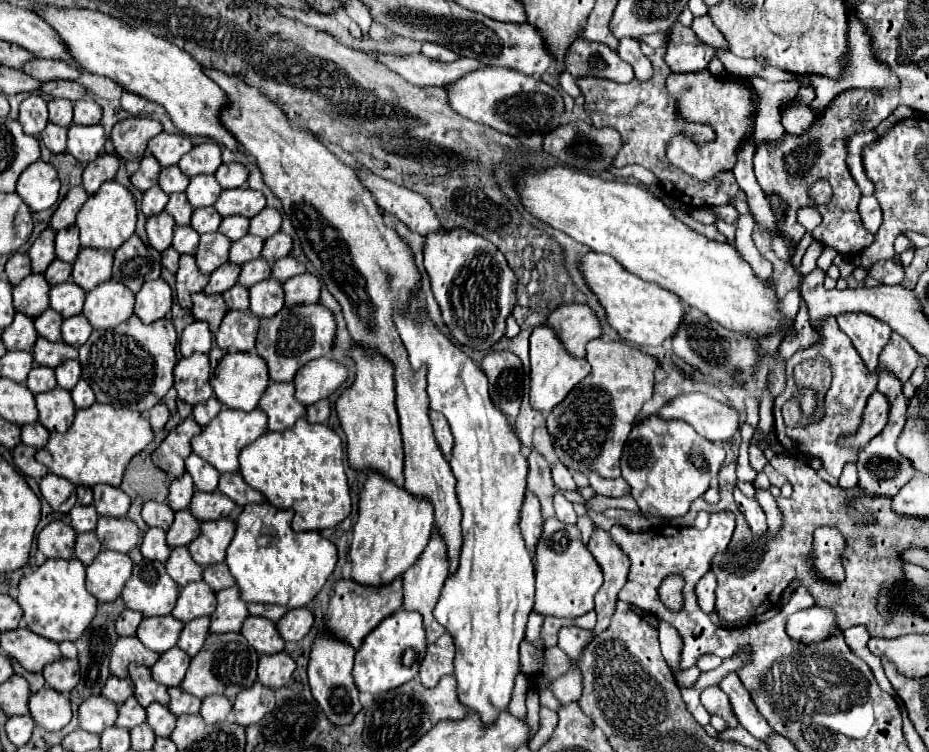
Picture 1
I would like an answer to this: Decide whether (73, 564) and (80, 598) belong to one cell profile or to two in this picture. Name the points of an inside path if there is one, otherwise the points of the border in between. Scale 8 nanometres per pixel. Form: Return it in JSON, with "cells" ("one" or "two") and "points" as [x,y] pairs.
{"cells":"one","points":[[75,581]]}

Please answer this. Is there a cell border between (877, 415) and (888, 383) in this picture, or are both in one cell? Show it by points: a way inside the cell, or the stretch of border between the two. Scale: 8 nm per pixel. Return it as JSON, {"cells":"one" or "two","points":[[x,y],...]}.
{"cells":"two","points":[[860,449],[864,448],[875,436],[878,436],[885,429],[889,421],[890,400],[885,394],[877,391]]}

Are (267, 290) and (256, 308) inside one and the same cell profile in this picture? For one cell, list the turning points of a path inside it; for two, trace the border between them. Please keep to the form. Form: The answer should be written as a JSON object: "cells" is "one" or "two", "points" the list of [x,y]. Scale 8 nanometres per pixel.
{"cells":"one","points":[[258,304]]}

